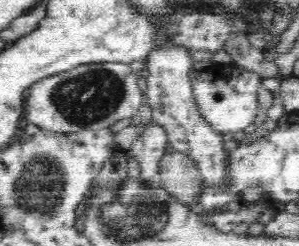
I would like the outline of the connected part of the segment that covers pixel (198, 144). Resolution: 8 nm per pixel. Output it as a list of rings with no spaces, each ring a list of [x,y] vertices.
[[[167,46],[167,50],[157,50],[155,54],[147,58],[146,65],[149,76],[145,98],[151,110],[153,124],[165,133],[171,150],[186,154],[197,163],[205,185],[218,187],[224,177],[226,153],[223,149],[223,138],[211,127],[205,125],[193,102],[189,75],[189,70],[193,66],[191,52]]]

